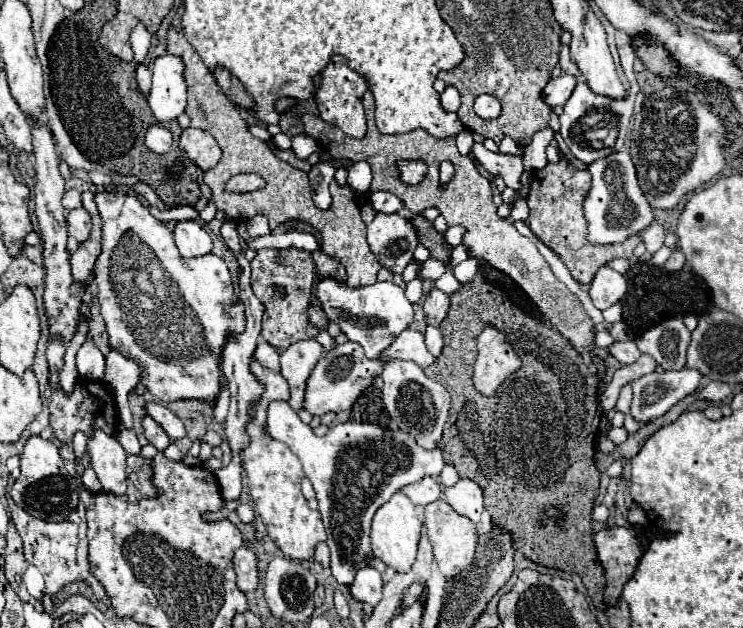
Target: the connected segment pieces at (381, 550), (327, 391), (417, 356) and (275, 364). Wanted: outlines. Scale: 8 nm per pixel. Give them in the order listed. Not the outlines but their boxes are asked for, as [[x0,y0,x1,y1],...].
[[371,492,421,572],[303,342,381,416],[385,328,435,368],[253,342,279,372]]

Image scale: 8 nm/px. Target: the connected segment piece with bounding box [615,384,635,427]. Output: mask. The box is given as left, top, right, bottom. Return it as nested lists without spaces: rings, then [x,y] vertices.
[[[625,384],[619,392],[615,408],[625,415],[624,427],[630,427],[631,421],[635,419],[630,414],[630,404],[633,398],[632,387],[629,384]]]

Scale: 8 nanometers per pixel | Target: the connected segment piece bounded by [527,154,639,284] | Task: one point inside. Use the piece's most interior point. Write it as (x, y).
(557, 192)

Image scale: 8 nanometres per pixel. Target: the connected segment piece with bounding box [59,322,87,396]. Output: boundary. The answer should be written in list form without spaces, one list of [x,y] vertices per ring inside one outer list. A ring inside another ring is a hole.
[[[79,322],[79,330],[77,334],[73,336],[67,352],[65,352],[65,366],[63,370],[59,372],[59,388],[63,390],[63,394],[71,394],[75,390],[75,384],[77,384],[77,378],[79,378],[79,372],[77,372],[77,366],[75,366],[75,356],[77,356],[77,350],[83,346],[85,342],[85,336],[87,336],[87,328],[85,328],[85,322]]]

